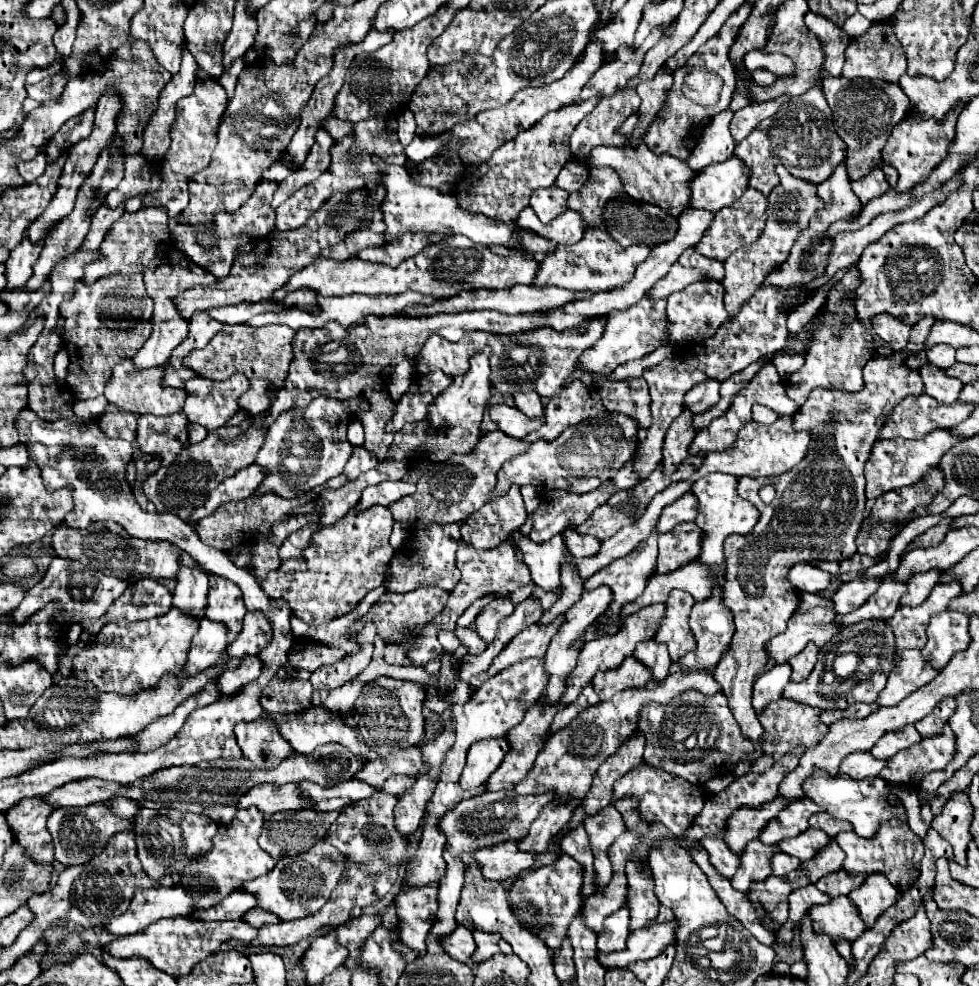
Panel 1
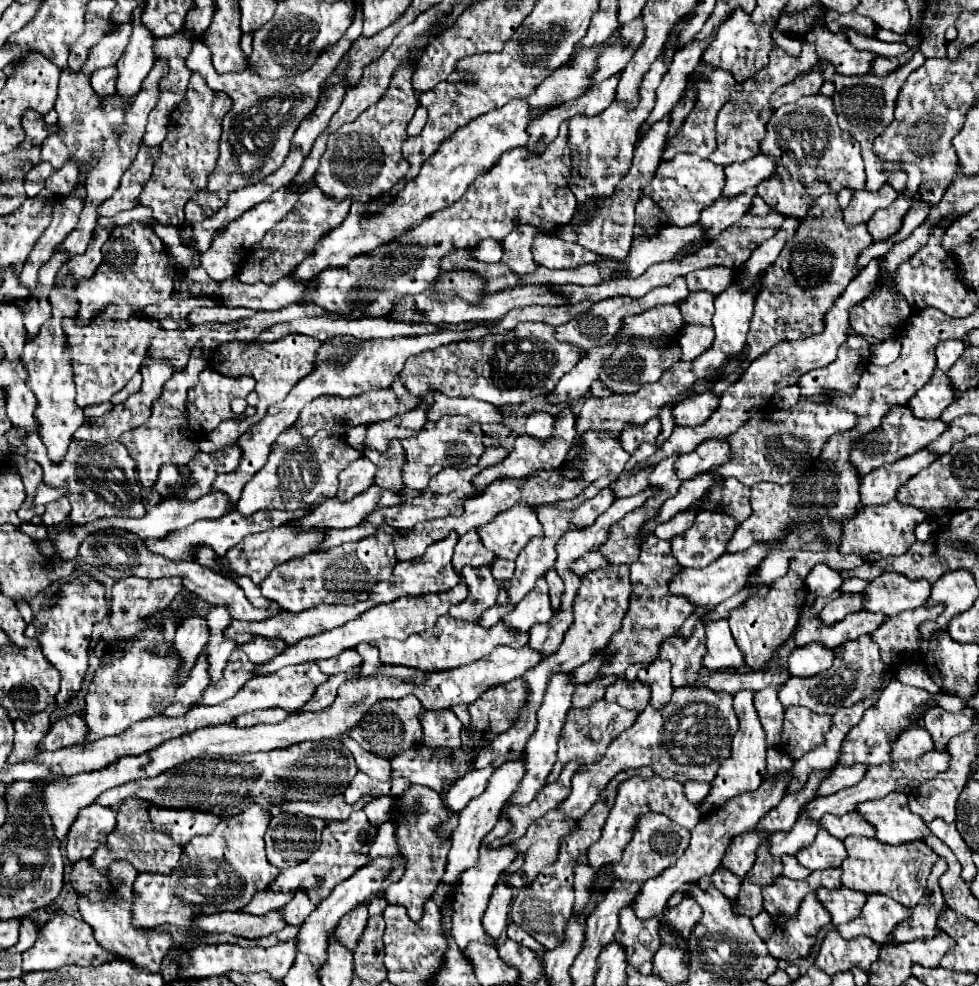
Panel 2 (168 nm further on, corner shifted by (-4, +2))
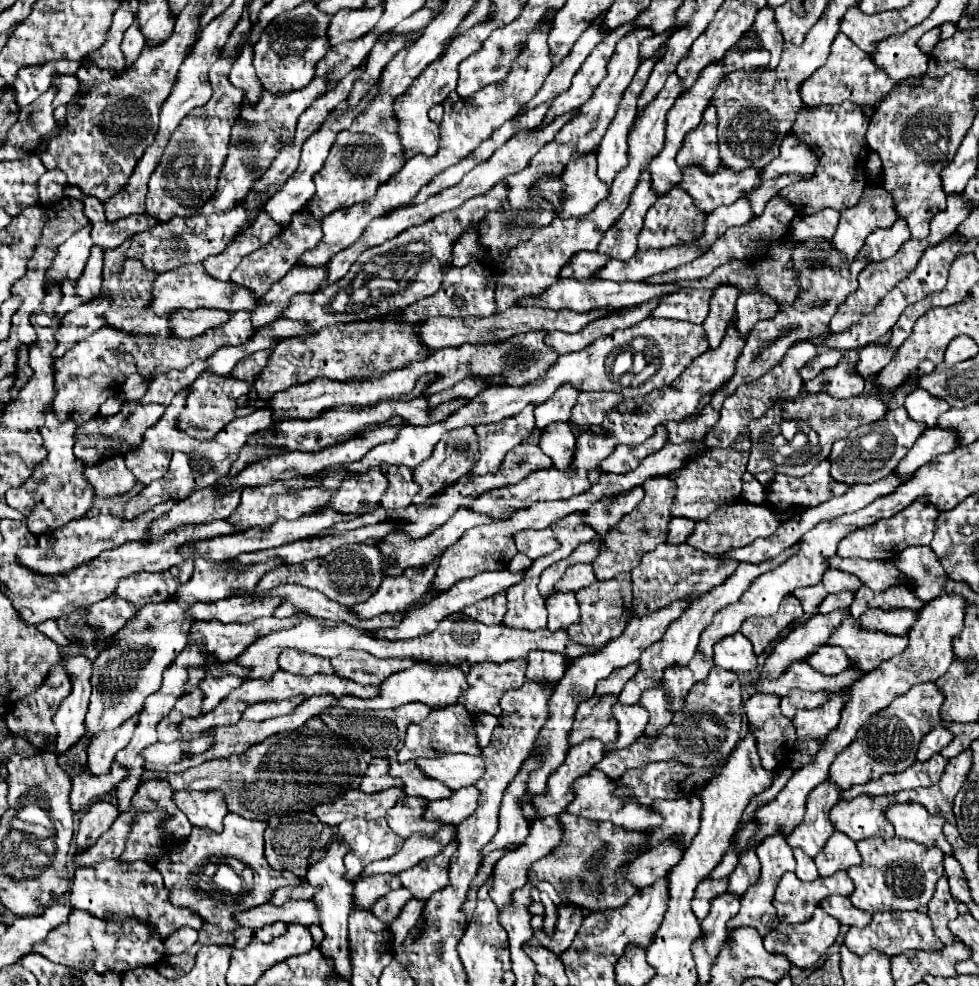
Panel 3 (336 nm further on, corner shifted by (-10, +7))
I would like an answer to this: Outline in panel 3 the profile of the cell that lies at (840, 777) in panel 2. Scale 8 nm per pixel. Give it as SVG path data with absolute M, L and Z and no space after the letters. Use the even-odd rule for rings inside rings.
M828 780L822 782L820 786L816 786L808 794L804 820L786 838L786 842L792 848L802 848L808 856L814 858L824 848L824 844L828 842L828 838L834 832L834 826L828 820L828 812L838 802L838 796L840 796L840 792Z

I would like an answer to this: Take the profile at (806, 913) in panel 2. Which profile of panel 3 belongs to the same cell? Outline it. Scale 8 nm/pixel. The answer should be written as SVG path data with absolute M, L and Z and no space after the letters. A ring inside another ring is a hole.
M818 906L814 910L810 922L802 922L802 924L780 922L778 928L772 930L768 934L768 938L764 938L764 946L772 954L784 954L798 968L812 968L818 962L818 958L822 958L824 952L832 946L838 932L840 932L840 922L836 922L836 918L832 918L830 914L824 914L824 910L820 910L820 906Z

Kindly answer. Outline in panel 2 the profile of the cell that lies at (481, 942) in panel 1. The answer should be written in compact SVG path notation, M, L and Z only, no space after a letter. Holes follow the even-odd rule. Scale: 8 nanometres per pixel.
M518 855L516 861L502 875L498 887L494 889L494 899L490 899L490 907L486 909L486 915L482 919L486 931L490 931L490 935L494 935L494 939L498 939L500 933L508 925L508 911L510 911L510 903L514 899L512 893L508 893L508 875L518 871L520 865L522 865L522 855Z

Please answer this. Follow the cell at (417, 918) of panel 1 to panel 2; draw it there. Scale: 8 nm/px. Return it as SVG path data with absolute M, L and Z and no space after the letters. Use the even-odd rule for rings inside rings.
M410 785L402 795L394 797L390 821L394 823L394 835L396 845L400 853L406 857L406 873L402 879L394 885L390 885L384 891L384 897L392 905L406 907L412 921L418 921L422 917L422 907L426 899L436 891L438 883L442 881L444 867L446 867L446 855L450 849L450 839L444 839L440 833L440 827L450 819L450 813L442 807L442 795L436 791L430 791L422 785Z

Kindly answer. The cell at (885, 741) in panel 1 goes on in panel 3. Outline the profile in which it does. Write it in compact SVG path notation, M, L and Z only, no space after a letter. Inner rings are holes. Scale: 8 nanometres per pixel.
M936 726L936 730L930 730L922 740L920 740L920 746L916 750L916 758L918 760L928 760L930 756L938 754L948 742L952 740L952 734L944 728L944 726Z

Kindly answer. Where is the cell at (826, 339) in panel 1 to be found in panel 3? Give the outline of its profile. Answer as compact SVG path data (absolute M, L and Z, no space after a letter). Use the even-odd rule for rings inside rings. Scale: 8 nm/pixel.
M860 350L842 352L838 366L826 368L816 378L804 382L804 390L810 394L828 392L834 398L852 398L862 394L866 382L856 370L858 360L860 360Z

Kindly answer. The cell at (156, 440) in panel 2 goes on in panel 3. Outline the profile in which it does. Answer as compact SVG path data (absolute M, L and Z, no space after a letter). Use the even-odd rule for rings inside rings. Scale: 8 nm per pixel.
M188 388L180 390L180 394L176 394L176 398L172 398L172 402L170 402L170 406L166 408L166 412L162 414L162 418L160 418L154 426L150 426L150 428L144 432L144 440L142 440L142 444L138 446L138 450L128 450L128 454L126 454L126 466L132 470L132 474L136 476L138 482L142 482L142 484L148 486L148 484L154 482L156 478L162 478L162 476L166 474L166 470L168 470L168 462L170 462L172 454L174 454L176 450L182 450L188 442L194 442L184 430L180 430L180 428L176 426L178 416L180 416L180 410L184 410L186 396L188 396Z

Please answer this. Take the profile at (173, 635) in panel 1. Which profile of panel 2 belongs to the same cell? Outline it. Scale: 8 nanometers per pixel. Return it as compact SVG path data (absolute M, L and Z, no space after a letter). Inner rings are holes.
M158 627L144 629L144 639L134 641L122 659L104 661L104 665L100 665L94 673L90 693L86 697L84 715L84 721L90 731L88 741L118 735L126 731L132 723L162 713L174 697L176 687L172 683L172 677L178 671L178 659L174 659L172 651L166 657L150 653L150 643L158 643L158 635L162 635L162 629Z

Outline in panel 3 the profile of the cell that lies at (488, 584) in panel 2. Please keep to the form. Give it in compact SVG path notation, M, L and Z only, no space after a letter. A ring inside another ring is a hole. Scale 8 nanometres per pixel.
M506 592L504 594L494 594L492 598L480 600L468 608L464 608L464 612L478 622L484 624L500 624L504 614L506 614Z

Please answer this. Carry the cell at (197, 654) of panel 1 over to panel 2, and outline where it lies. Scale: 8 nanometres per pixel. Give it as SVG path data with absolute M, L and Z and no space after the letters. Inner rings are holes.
M206 655L198 659L194 671L190 671L190 679L176 691L172 703L166 707L166 717L182 717L192 705L196 705L202 699L204 689L208 687L208 675L206 675Z

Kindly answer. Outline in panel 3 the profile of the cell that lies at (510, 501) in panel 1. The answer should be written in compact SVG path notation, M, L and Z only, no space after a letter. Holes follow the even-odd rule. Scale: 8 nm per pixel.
M550 528L548 530L520 530L514 542L516 542L518 552L524 552L530 560L552 554L560 546Z

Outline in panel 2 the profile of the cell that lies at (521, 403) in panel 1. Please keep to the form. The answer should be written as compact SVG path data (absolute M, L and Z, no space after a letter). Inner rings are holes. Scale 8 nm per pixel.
M532 413L526 421L526 435L538 439L538 441L548 441L554 437L554 417L548 413Z

